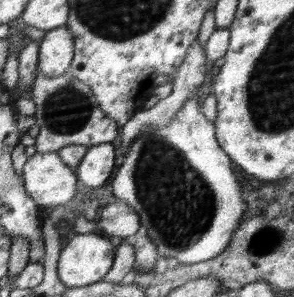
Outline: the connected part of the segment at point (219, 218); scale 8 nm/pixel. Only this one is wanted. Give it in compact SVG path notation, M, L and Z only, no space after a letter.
M200 91L193 93L168 125L145 127L132 142L113 180L113 197L134 208L159 257L167 258L173 264L208 262L208 259L222 255L242 221L247 205L242 201L242 189L234 177L230 159L216 141L215 123L208 121L201 111L199 94Z

